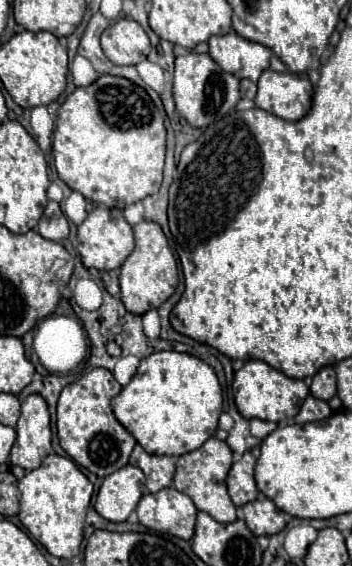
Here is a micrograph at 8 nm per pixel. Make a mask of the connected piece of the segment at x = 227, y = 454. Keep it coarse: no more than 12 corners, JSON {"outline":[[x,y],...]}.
{"outline":[[210,437],[178,457],[174,487],[198,511],[236,521],[230,447]]}

